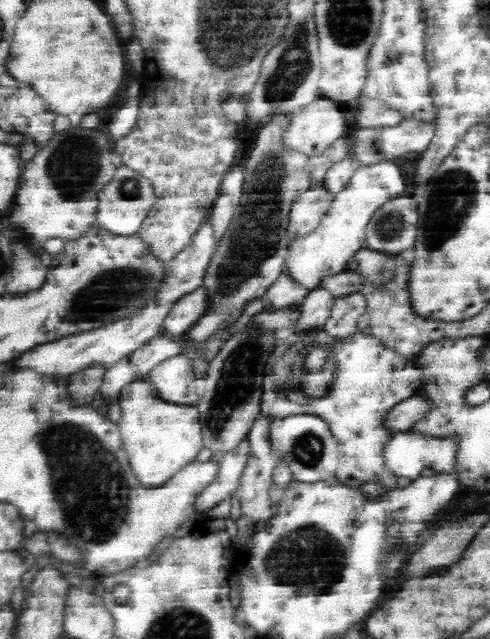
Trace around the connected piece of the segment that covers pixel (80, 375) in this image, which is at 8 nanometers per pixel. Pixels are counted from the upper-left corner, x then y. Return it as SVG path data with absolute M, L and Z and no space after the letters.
M99 363L69 374L69 392L75 400L75 404L92 403L94 394L102 387L106 369L103 364Z

